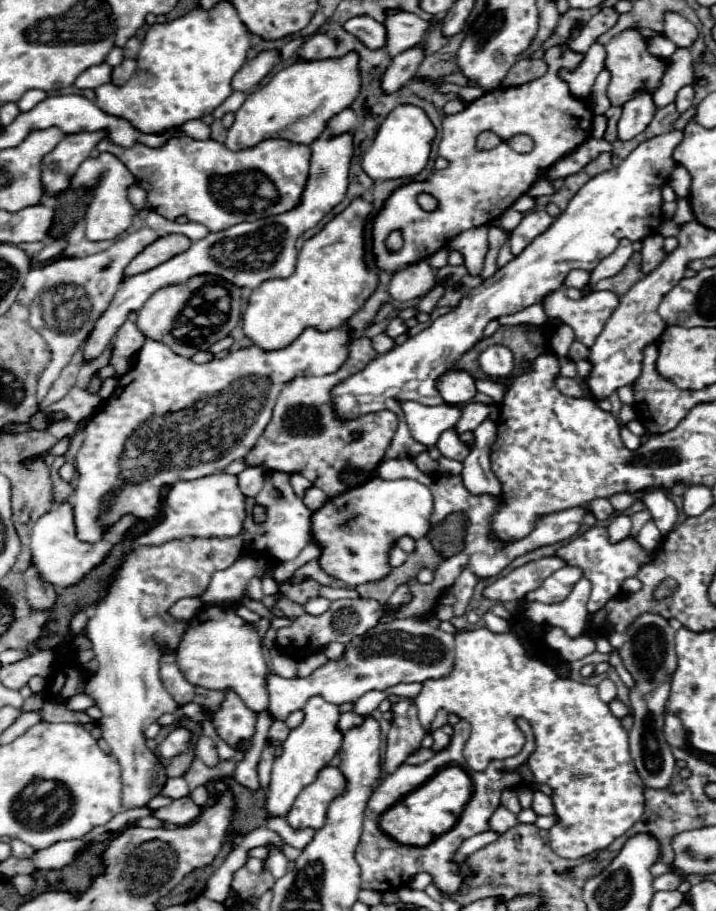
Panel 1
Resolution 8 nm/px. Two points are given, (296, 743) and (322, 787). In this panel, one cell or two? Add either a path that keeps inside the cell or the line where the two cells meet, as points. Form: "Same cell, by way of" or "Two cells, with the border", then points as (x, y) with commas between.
Two cells, with the border (286, 818), (300, 791), (310, 785), (310, 783), (314, 783), (318, 778), (319, 772), (330, 764)

